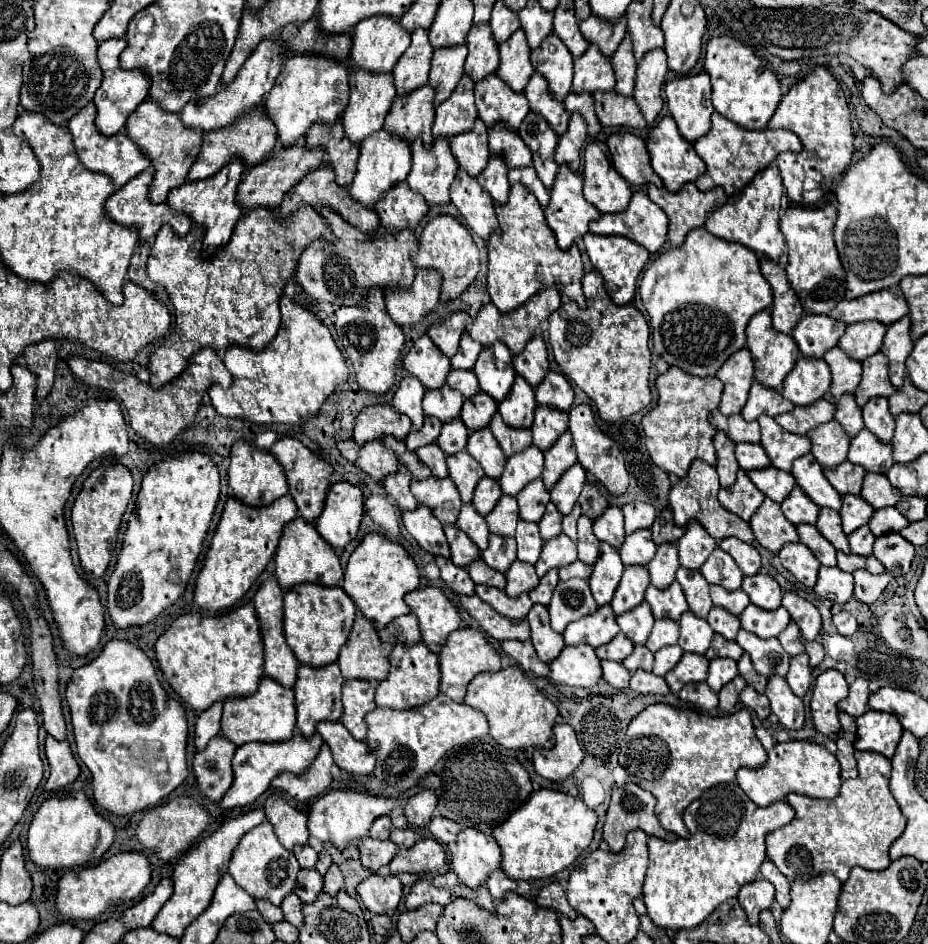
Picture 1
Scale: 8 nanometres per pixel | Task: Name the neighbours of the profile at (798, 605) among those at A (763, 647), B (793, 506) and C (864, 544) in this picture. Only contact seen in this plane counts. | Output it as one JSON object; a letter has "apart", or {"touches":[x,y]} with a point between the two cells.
{"A":"apart","B":"apart","C":"apart"}

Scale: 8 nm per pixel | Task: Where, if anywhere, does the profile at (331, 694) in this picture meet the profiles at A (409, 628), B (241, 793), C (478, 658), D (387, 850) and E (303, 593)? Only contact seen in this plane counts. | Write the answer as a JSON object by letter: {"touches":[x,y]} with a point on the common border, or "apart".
{"A":"apart","B":{"touches":[304,737]},"C":"apart","D":"apart","E":{"touches":[317,667]}}

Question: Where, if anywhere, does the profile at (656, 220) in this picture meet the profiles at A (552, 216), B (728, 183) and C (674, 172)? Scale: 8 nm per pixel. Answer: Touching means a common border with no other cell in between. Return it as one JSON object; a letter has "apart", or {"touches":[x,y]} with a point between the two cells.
{"A":{"touches":[593,220]},"B":"apart","C":"apart"}

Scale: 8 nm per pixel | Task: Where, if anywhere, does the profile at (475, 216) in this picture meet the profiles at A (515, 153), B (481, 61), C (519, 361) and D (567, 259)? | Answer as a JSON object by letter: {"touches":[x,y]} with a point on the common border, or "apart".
{"A":"apart","B":"apart","C":"apart","D":{"touches":[497,222]}}

